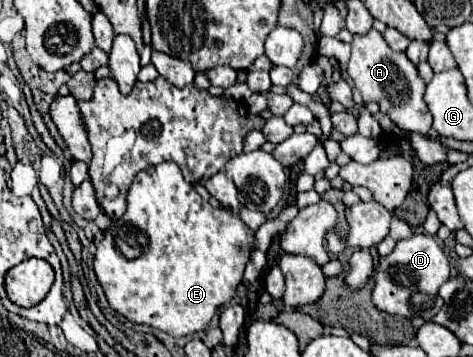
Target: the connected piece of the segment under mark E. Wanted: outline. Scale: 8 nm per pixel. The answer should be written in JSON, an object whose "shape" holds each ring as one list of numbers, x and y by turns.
{"shape":[[171,161,167,163,161,163,161,165,155,165,155,167,149,167,145,171,141,171,131,189,129,189,129,195,127,195,127,211,123,213,121,219,113,221,113,225,105,231,105,237,101,239,101,243,97,245,97,253,95,253,95,261,93,261,93,267,95,267,95,275,107,295,107,301,109,305,119,313,123,315,125,319,129,319,131,323,145,323,145,325,151,325,155,329,161,329,173,337,183,337,183,335,191,335,191,333,197,333,197,331,203,331,211,317,215,315,215,311,229,303,233,297,237,296,237,285,241,283,243,279,243,269,245,269,245,263,249,259,253,251,253,231,239,219,239,217,233,217,231,213,223,211,223,209,215,209,209,201,201,199,201,195,197,195,197,191,193,189,191,183,187,183,179,171,179,167]]}

